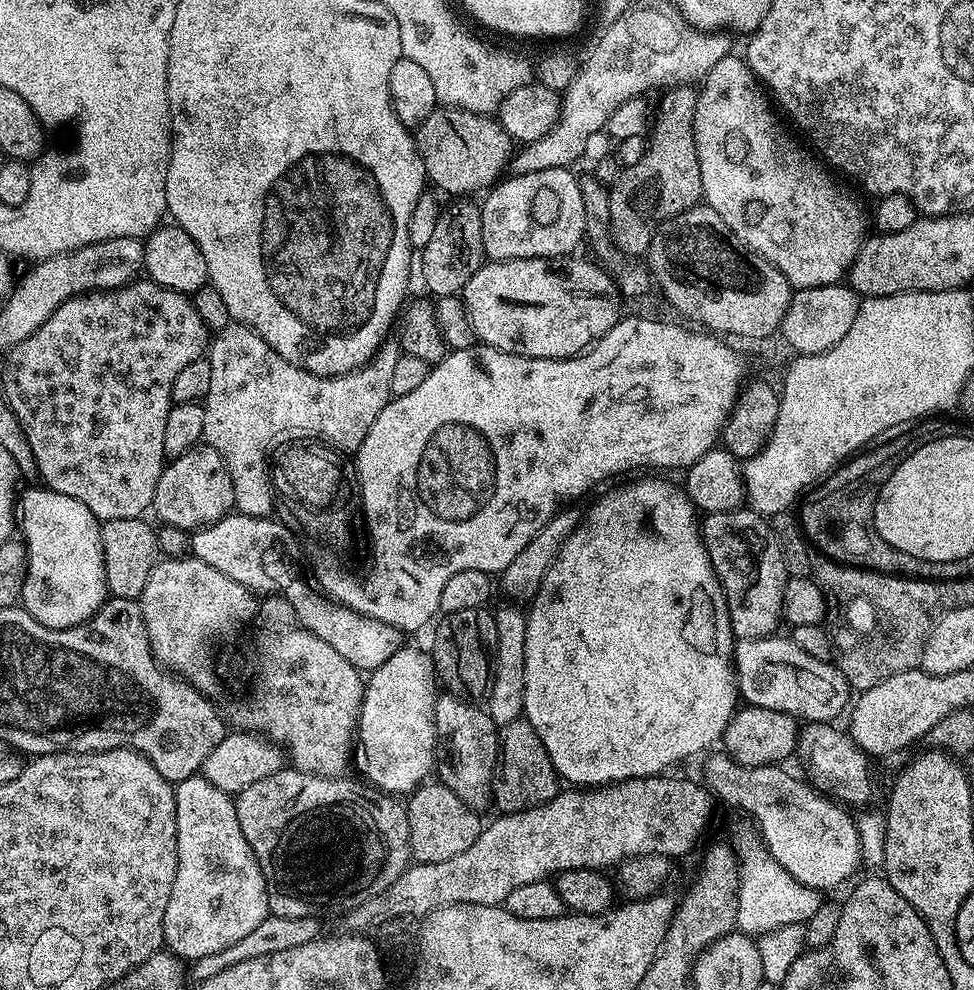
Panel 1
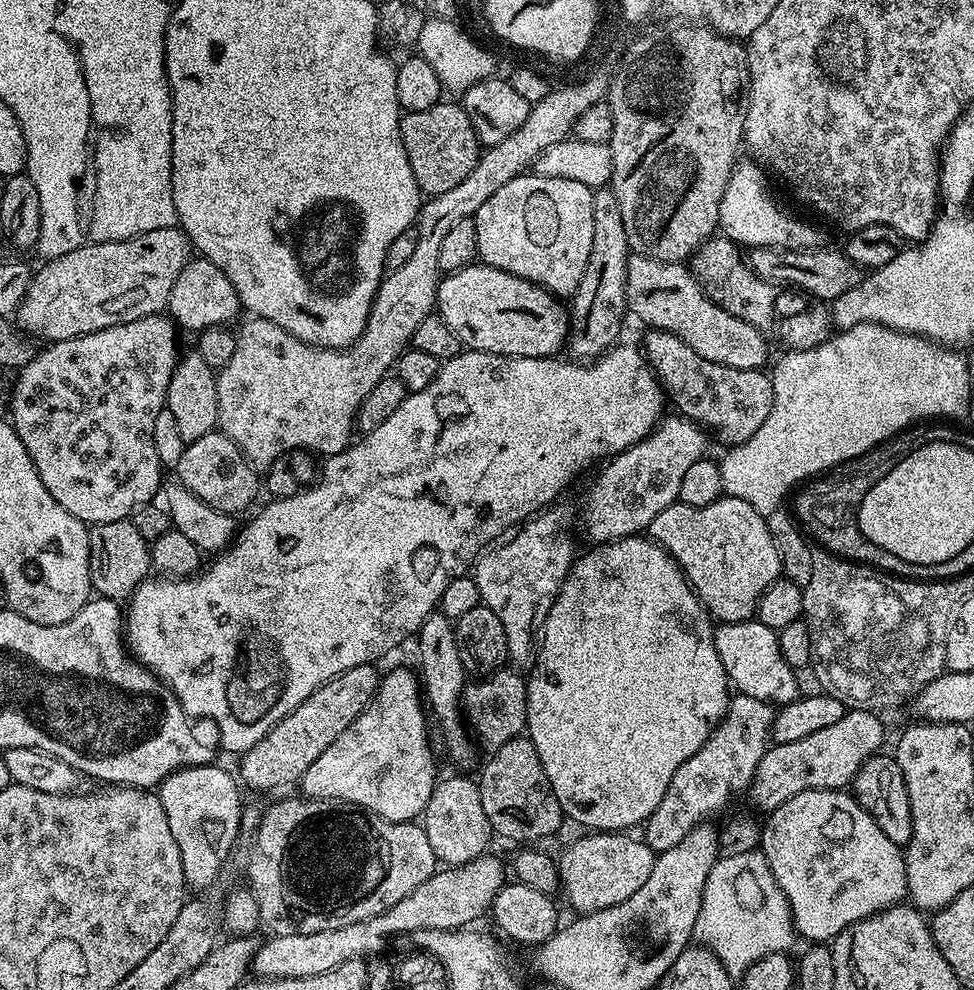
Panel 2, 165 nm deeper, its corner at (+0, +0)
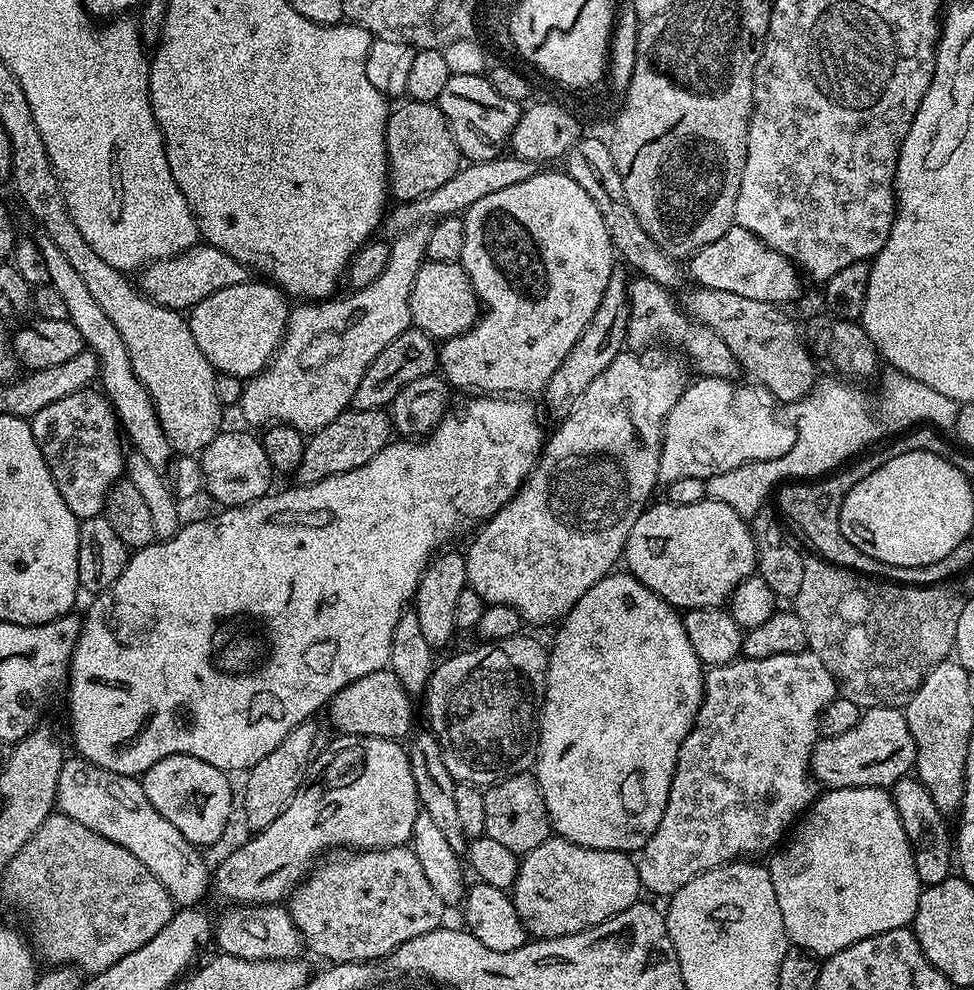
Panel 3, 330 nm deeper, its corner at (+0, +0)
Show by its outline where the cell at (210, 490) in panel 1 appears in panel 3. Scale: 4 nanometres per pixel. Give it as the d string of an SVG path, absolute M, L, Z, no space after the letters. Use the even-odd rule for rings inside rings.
M221 431L220 435L199 453L203 487L224 508L237 508L243 504L254 502L258 498L269 495L273 487L274 473L270 466L270 458L266 458L261 437L251 436L248 432Z

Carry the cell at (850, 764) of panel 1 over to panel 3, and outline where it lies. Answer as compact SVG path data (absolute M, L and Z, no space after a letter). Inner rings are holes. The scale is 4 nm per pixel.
M909 774L903 776L900 781L892 785L891 789L892 801L898 810L898 816L902 818L902 830L906 830L906 838L912 843L912 853L914 854L914 866L918 870L918 878L921 885L927 886L937 884L953 875L954 872L954 832L946 821L945 813L938 810L938 806L934 806L934 798L930 798L930 790L926 790L926 786L922 781L917 780L915 775Z

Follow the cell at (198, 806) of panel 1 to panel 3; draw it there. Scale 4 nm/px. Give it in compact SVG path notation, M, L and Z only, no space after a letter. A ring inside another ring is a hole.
M170 754L154 762L154 766L150 766L142 777L150 806L154 806L154 810L158 810L166 822L174 822L178 832L199 848L216 843L230 820L232 788L229 780L229 775L220 768L210 766L192 755L182 754Z

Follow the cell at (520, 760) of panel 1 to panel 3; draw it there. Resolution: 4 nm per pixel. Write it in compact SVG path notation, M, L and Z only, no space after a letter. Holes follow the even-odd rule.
M535 775L507 776L505 780L491 785L484 792L484 805L486 806L484 835L494 838L494 842L506 846L511 852L523 854L534 850L534 846L542 846L542 842L546 842L549 836L553 835L546 802L542 798Z

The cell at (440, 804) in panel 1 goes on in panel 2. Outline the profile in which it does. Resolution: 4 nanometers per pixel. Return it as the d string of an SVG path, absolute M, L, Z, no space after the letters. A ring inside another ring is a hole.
M467 775L448 776L439 781L430 794L422 813L422 827L434 850L437 861L444 866L465 864L475 856L485 855L489 851L488 843L494 840L486 810L482 810L480 785L475 779L467 780Z

